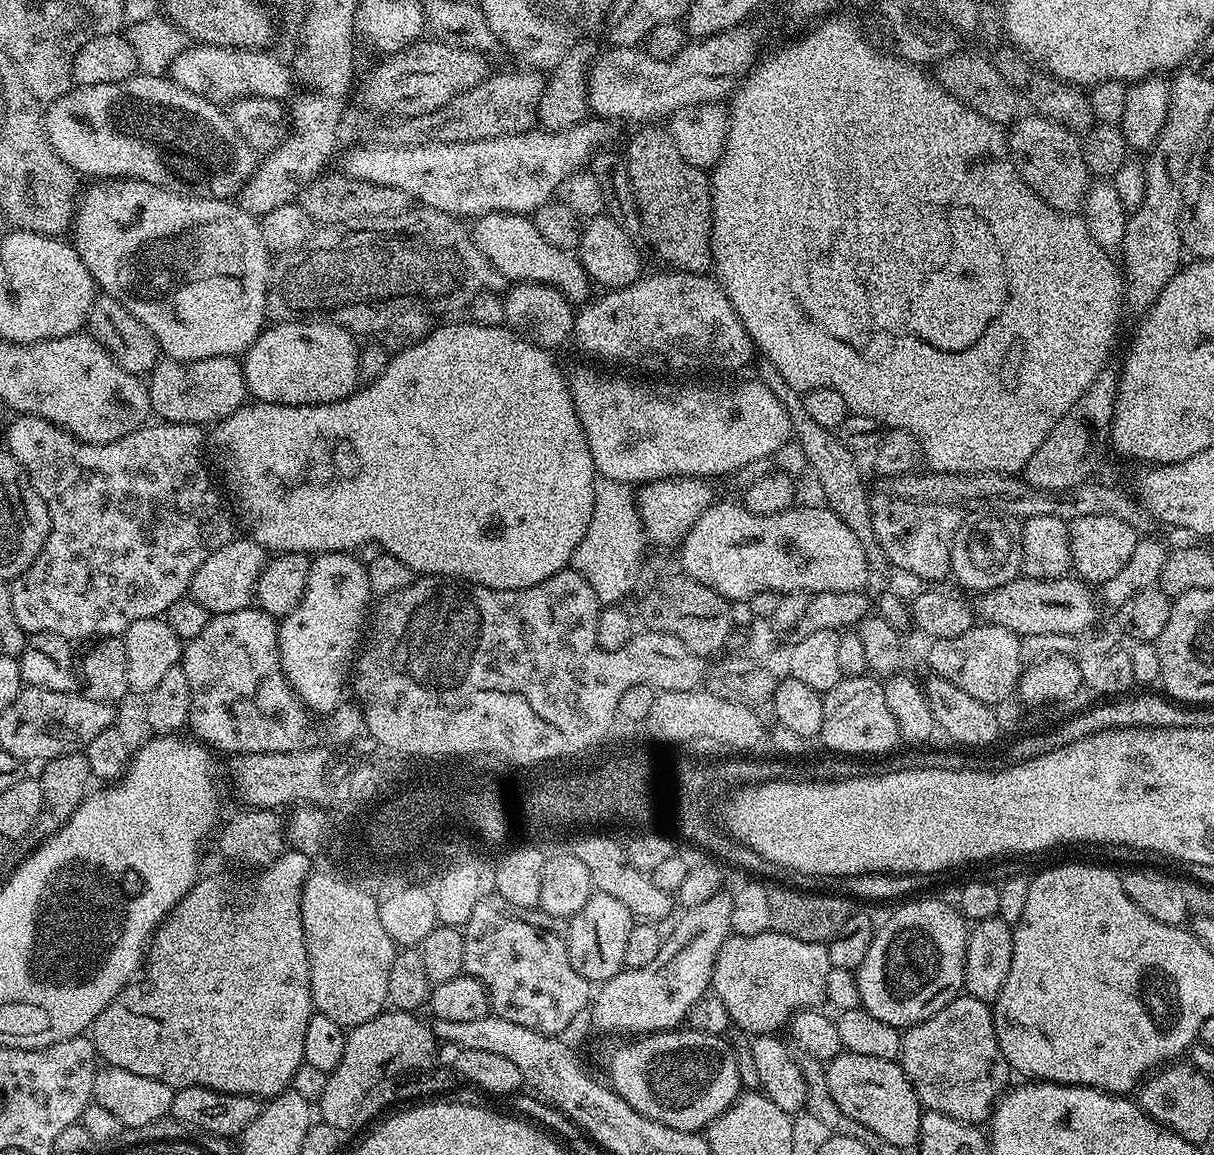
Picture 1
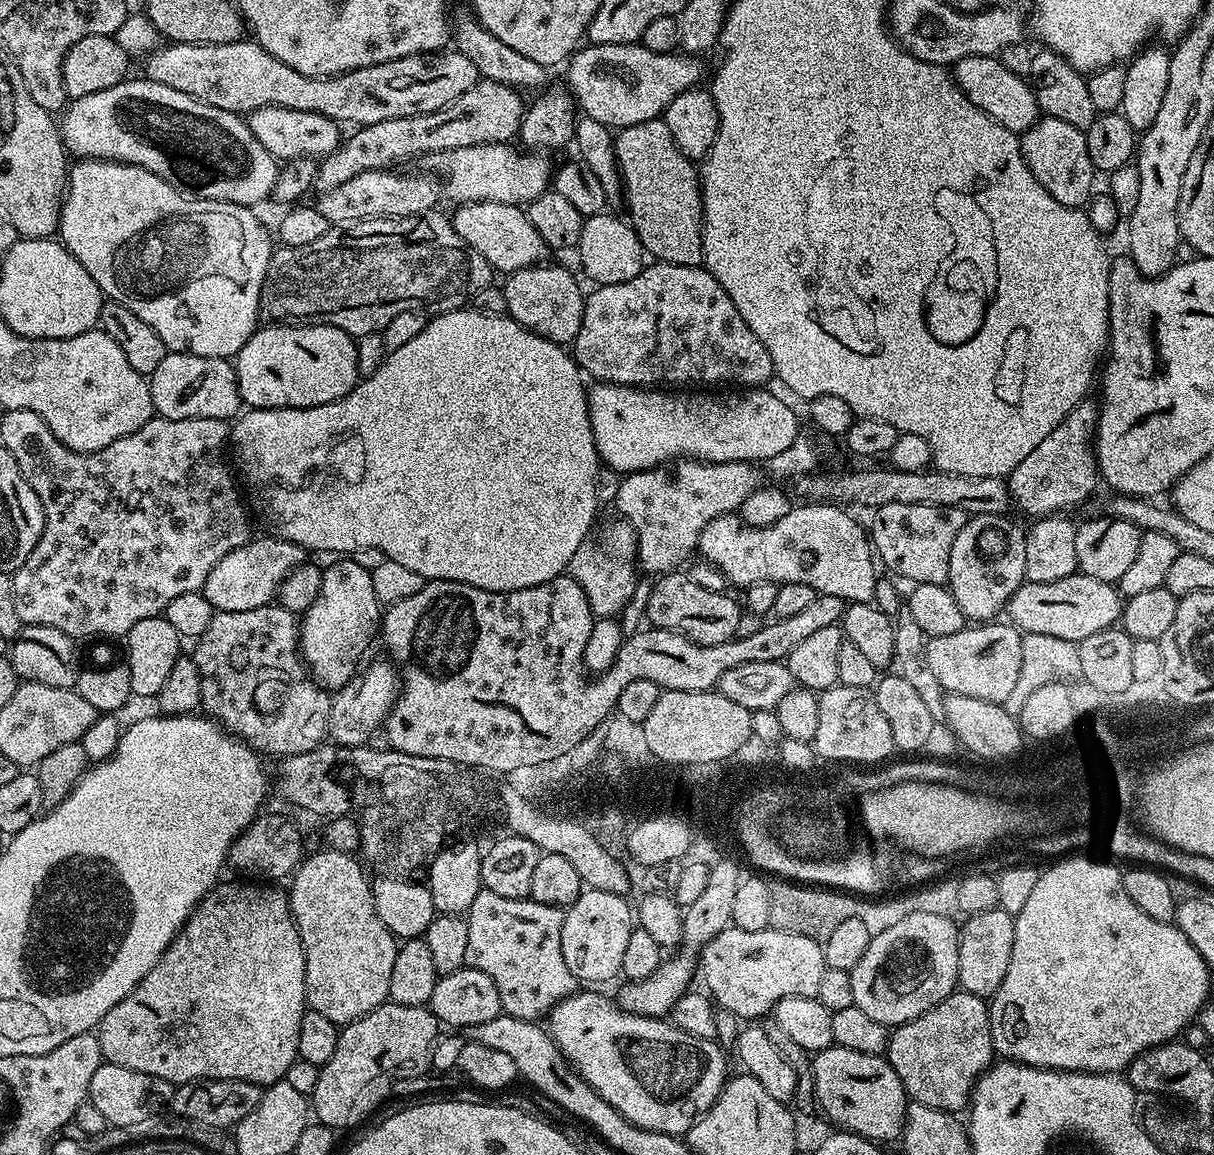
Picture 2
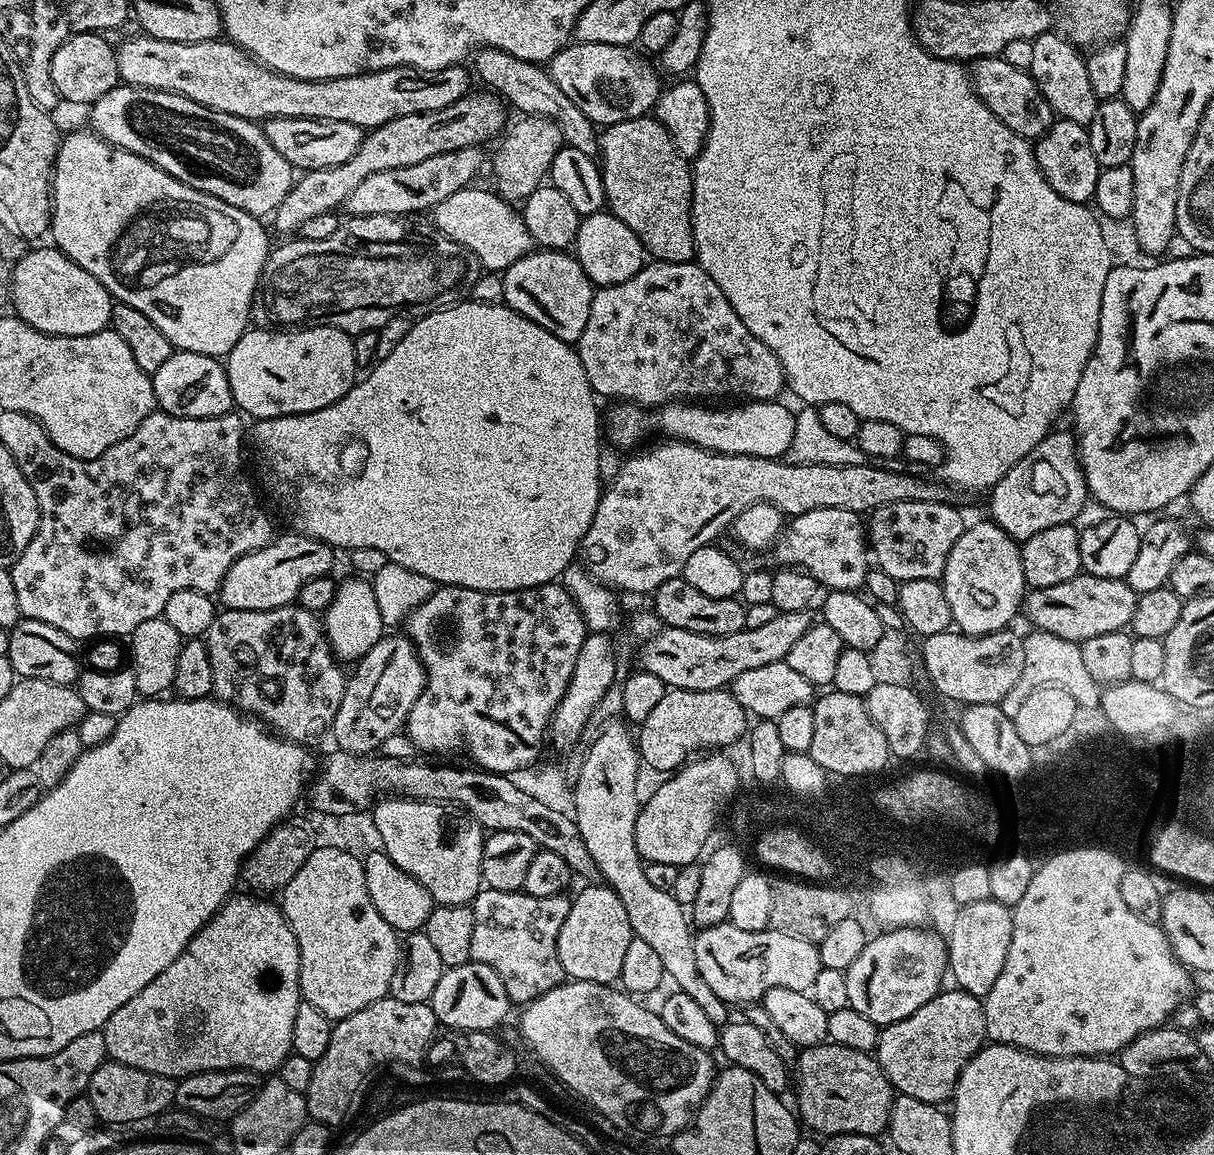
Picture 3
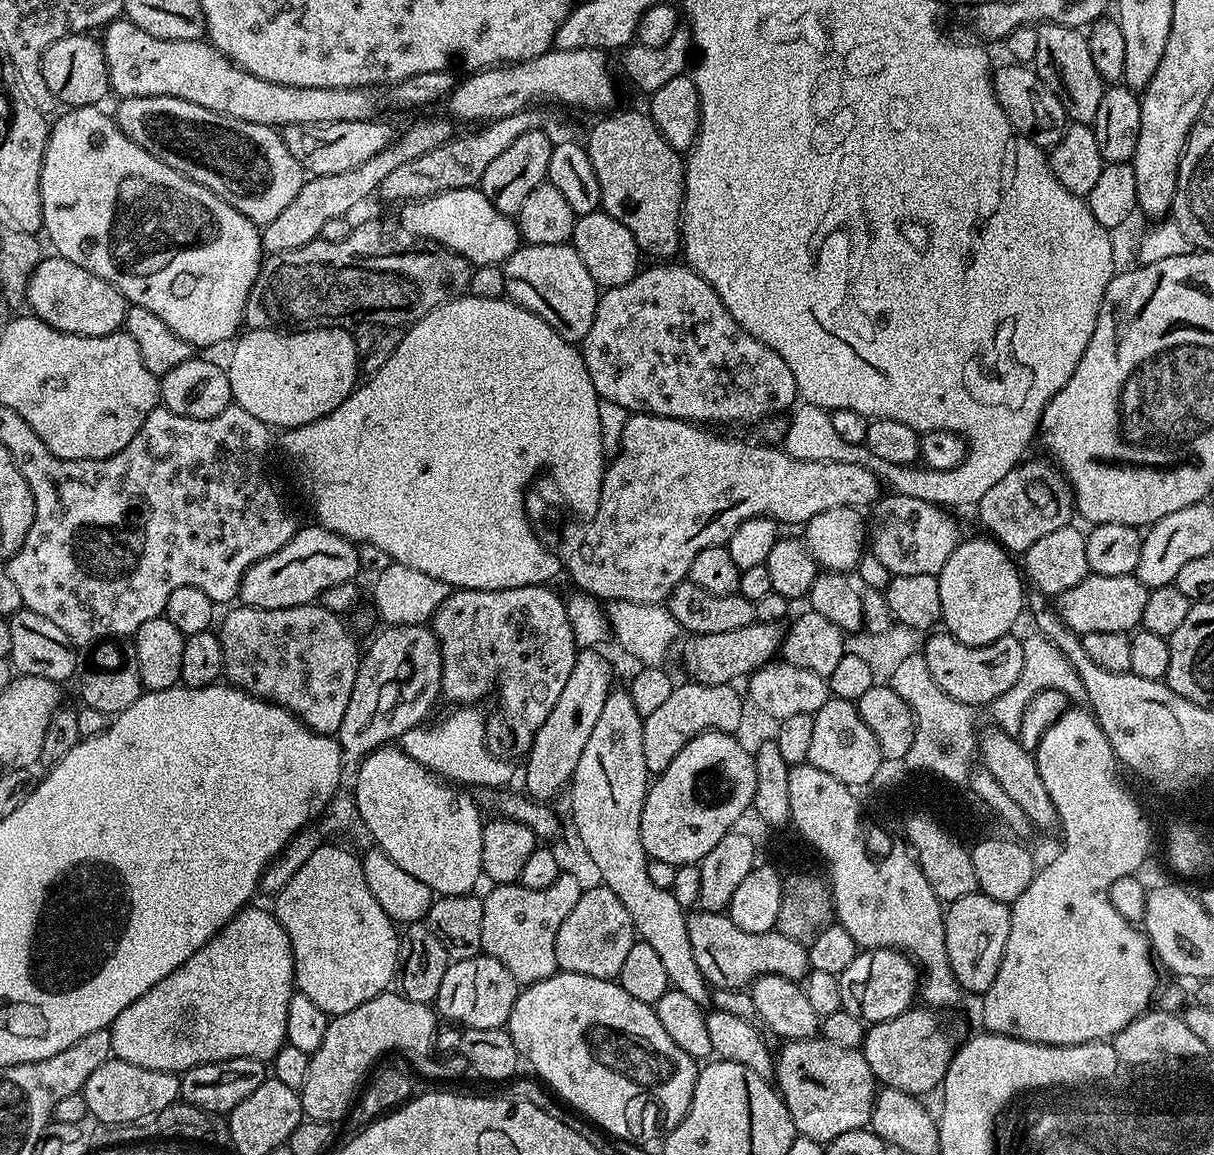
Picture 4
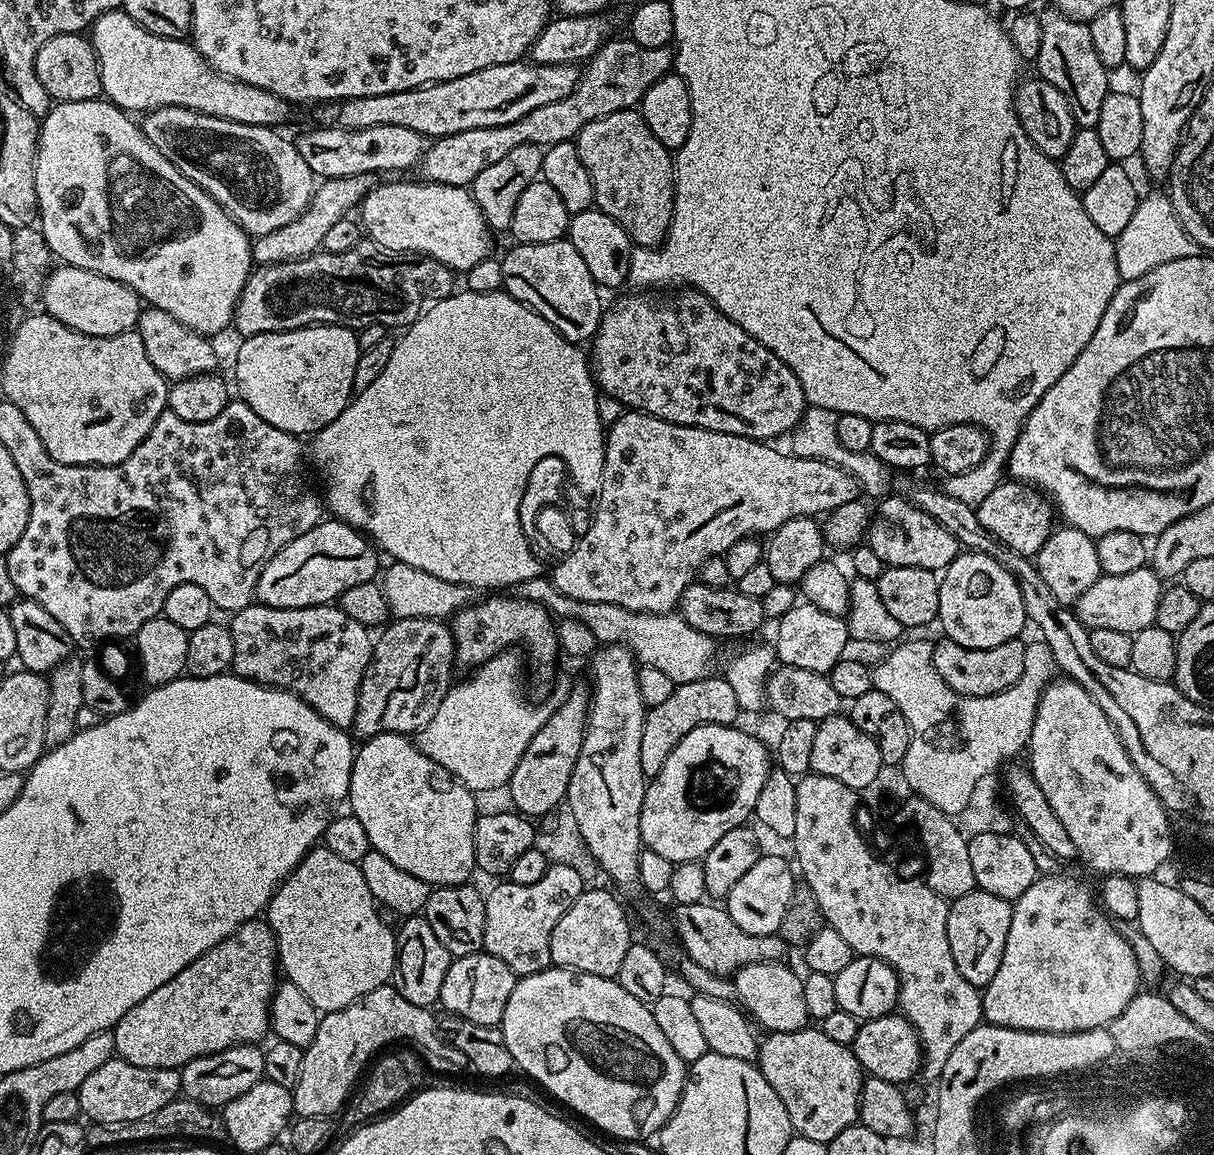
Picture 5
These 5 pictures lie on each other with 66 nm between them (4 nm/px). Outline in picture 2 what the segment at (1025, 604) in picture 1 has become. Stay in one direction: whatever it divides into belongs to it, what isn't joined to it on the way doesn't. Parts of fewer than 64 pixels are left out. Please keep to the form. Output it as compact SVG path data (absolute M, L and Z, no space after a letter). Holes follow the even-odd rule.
M1077 570L1074 575L1058 578L1058 582L1025 582L1008 599L1007 619L1024 634L1046 634L1054 638L1081 641L1113 627L1119 621L1124 600L1116 584L1090 578Z

